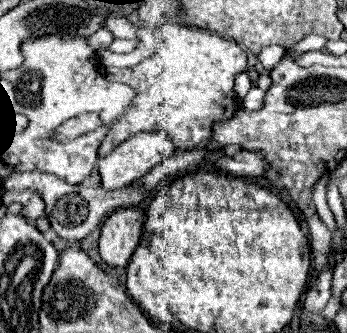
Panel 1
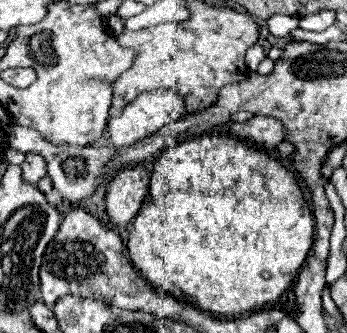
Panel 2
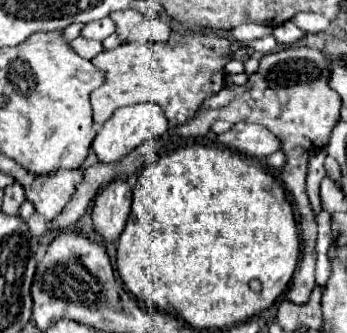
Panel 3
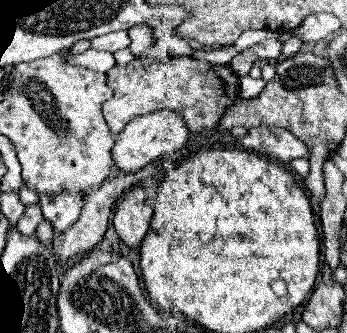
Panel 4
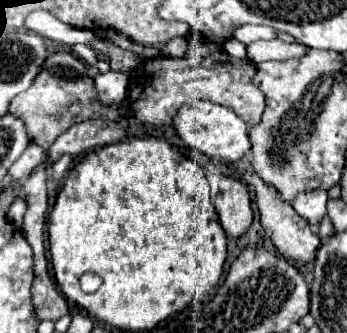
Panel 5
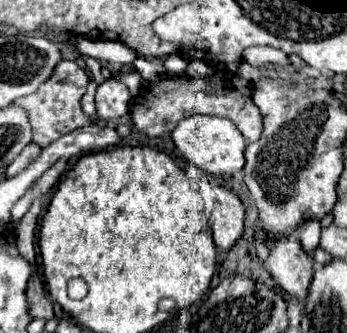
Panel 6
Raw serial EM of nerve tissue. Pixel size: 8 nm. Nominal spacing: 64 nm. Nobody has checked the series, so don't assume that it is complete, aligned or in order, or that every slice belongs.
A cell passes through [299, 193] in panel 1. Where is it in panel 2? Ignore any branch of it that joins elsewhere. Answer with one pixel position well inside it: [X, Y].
[315, 91]

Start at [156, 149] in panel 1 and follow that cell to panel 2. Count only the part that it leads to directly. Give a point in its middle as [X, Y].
[151, 110]

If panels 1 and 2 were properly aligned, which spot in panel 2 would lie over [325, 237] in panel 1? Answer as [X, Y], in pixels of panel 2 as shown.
[327, 211]

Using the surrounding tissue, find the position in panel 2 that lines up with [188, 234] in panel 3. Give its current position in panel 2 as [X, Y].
[203, 221]

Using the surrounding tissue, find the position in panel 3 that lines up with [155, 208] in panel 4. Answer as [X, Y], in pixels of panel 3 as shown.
[135, 199]

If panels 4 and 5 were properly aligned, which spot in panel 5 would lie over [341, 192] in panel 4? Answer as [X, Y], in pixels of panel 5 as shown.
[25, 189]

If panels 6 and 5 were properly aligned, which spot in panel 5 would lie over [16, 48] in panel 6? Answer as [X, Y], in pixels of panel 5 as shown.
[13, 46]

